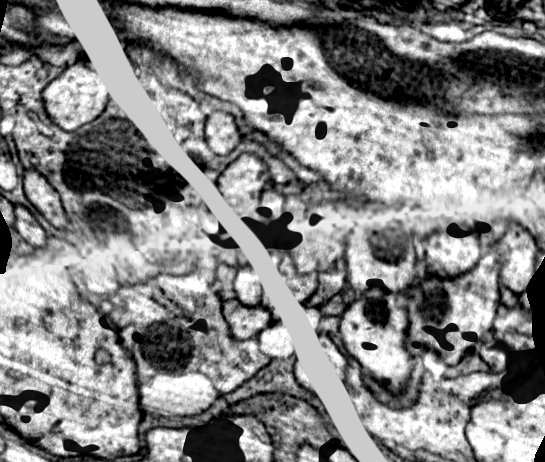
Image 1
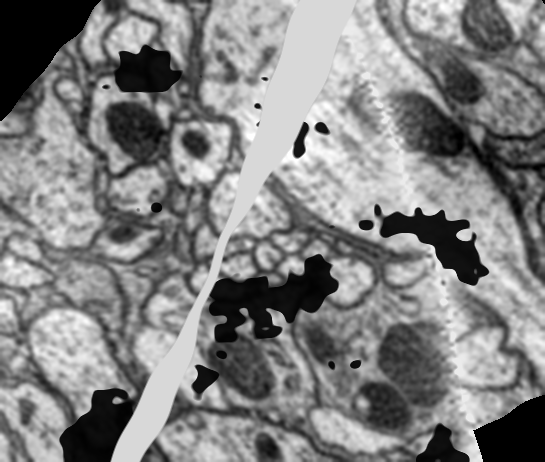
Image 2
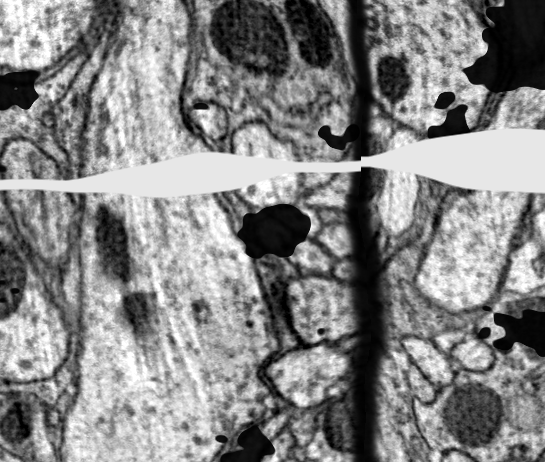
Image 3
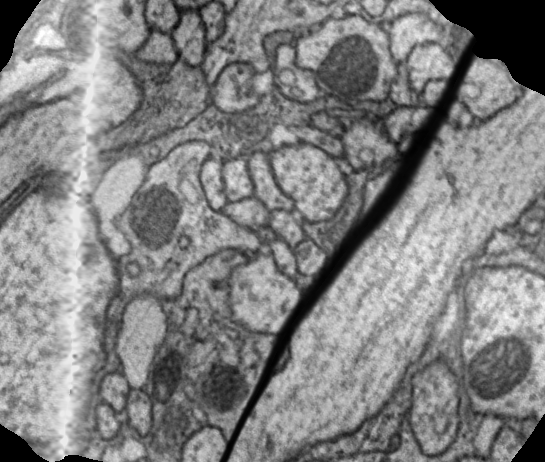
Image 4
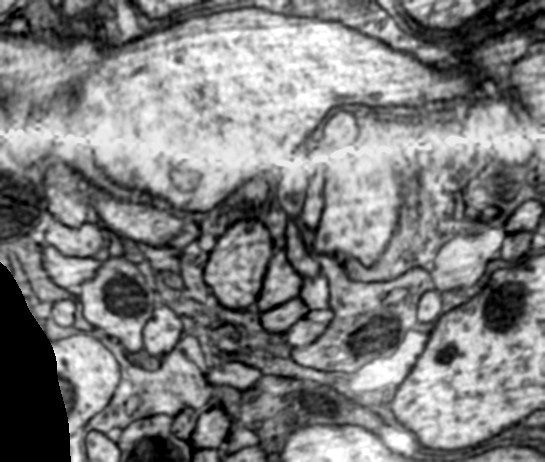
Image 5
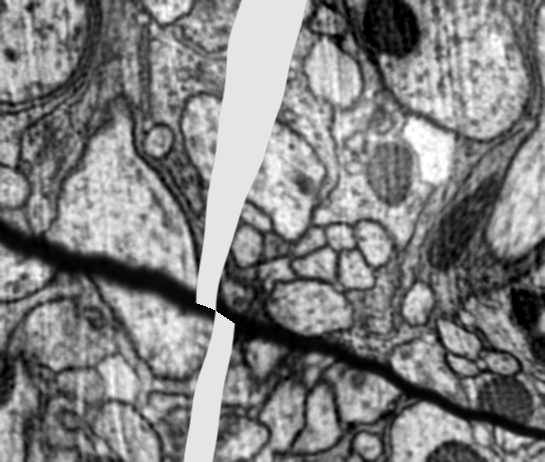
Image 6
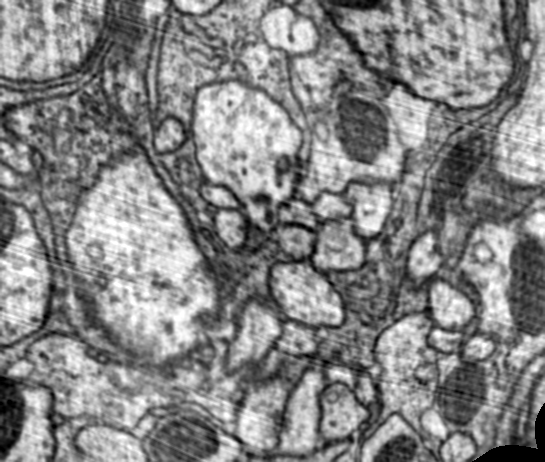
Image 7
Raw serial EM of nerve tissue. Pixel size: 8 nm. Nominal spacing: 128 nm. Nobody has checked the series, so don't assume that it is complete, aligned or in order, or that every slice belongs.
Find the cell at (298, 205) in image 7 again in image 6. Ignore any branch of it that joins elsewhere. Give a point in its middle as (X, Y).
(315, 238)

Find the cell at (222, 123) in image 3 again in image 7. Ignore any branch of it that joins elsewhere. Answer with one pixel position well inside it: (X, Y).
(171, 135)

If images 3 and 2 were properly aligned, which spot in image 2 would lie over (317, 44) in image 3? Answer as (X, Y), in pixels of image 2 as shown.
(382, 405)

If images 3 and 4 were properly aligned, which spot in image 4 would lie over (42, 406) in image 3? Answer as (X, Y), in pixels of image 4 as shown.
(543, 242)

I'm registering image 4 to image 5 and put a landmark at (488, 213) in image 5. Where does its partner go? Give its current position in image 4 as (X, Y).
(164, 394)

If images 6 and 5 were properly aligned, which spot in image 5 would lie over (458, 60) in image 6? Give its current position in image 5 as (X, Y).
(485, 371)

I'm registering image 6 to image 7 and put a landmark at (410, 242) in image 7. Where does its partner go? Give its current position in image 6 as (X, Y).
(413, 273)

